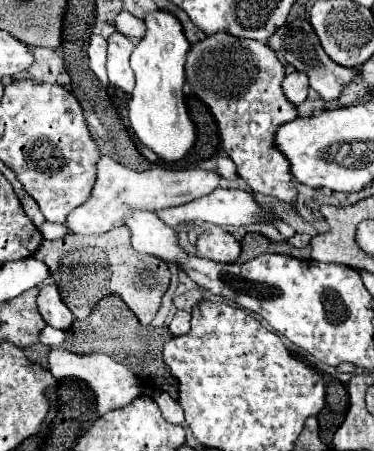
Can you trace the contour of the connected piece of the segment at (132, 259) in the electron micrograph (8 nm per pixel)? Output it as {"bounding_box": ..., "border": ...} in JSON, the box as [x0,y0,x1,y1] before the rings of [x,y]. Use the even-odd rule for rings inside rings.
{"bounding_box":[34,227,168,325],"border":[[[116,227],[102,235],[66,235],[58,241],[44,239],[34,257],[48,265],[62,301],[76,319],[86,319],[100,299],[114,295],[130,307],[142,325],[150,325],[168,289],[168,265],[162,263],[162,259],[134,251],[126,227]]]}

